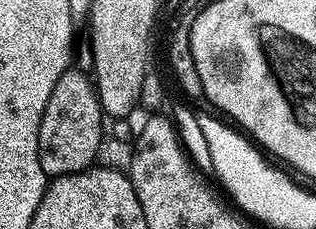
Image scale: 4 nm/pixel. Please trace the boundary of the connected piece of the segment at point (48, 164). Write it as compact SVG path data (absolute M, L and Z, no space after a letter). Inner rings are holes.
M66 70L62 77L58 77L58 85L54 85L50 101L46 101L40 126L40 164L49 177L87 171L97 162L96 154L100 151L104 135L106 139L106 116L100 106L100 94L96 92L95 82L76 70Z

